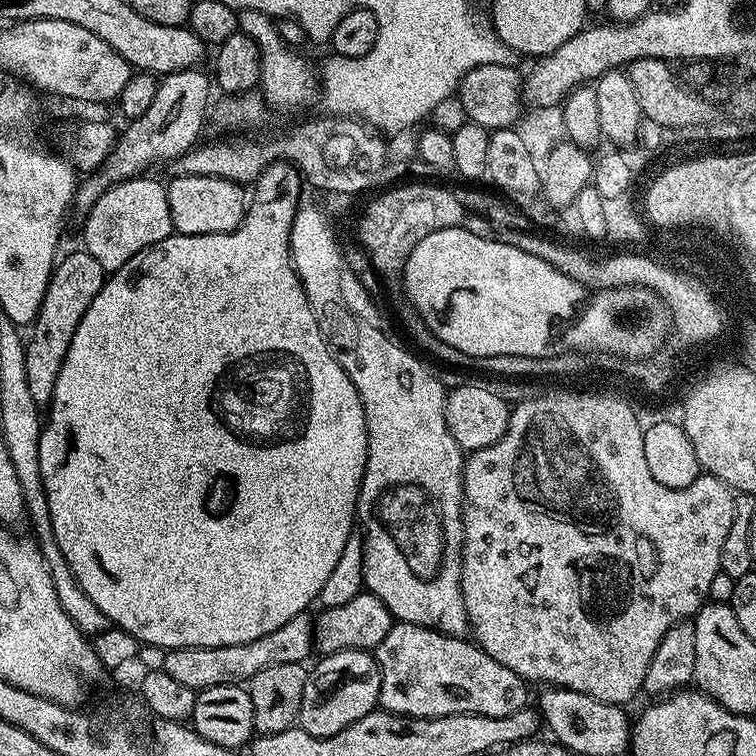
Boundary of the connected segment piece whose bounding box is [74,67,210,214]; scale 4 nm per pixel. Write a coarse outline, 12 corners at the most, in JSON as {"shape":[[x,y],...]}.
{"shape":[[210,76],[157,83],[108,161],[77,183],[87,214],[113,184],[143,177],[201,139]]}

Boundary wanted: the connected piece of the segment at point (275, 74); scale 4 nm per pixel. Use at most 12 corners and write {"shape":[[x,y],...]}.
{"shape":[[239,13],[239,32],[260,51],[259,95],[270,109],[316,104],[322,80],[284,45],[277,21]]}

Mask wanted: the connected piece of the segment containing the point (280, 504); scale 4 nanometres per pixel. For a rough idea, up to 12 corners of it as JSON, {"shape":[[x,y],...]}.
{"shape":[[295,166],[105,279],[40,429],[109,625],[238,646],[357,523]]}

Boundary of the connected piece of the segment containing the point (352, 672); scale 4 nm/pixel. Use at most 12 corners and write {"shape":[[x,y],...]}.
{"shape":[[363,648],[321,655],[298,724],[333,736],[380,703],[380,667]]}

